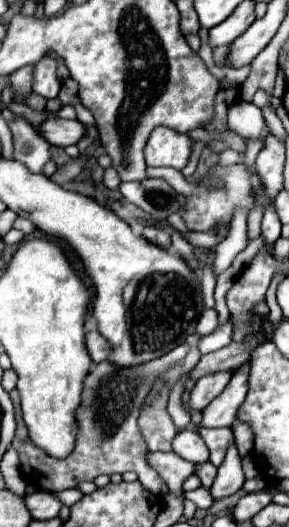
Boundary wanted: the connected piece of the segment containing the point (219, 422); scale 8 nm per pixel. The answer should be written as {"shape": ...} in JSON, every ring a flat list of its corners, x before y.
{"shape":[[245,362,237,372,233,372,233,378,225,386,225,390,203,410,203,422,201,426,221,428,231,426,237,418,237,410,245,400,245,394,249,390,247,386,247,374,249,374,251,362]]}

